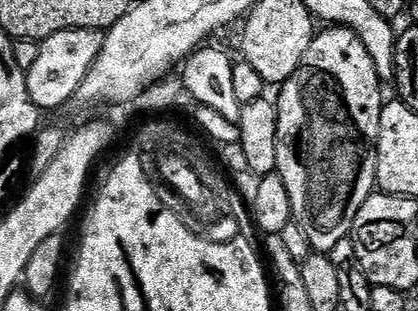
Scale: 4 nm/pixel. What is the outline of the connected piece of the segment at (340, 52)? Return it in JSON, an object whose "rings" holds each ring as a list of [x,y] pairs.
{"rings":[[[327,26],[316,31],[305,54],[303,64],[278,89],[277,166],[285,190],[289,190],[289,206],[294,223],[309,234],[312,249],[330,254],[337,242],[352,235],[355,219],[365,202],[376,191],[377,142],[385,97],[373,58],[365,45],[349,27]]]}

